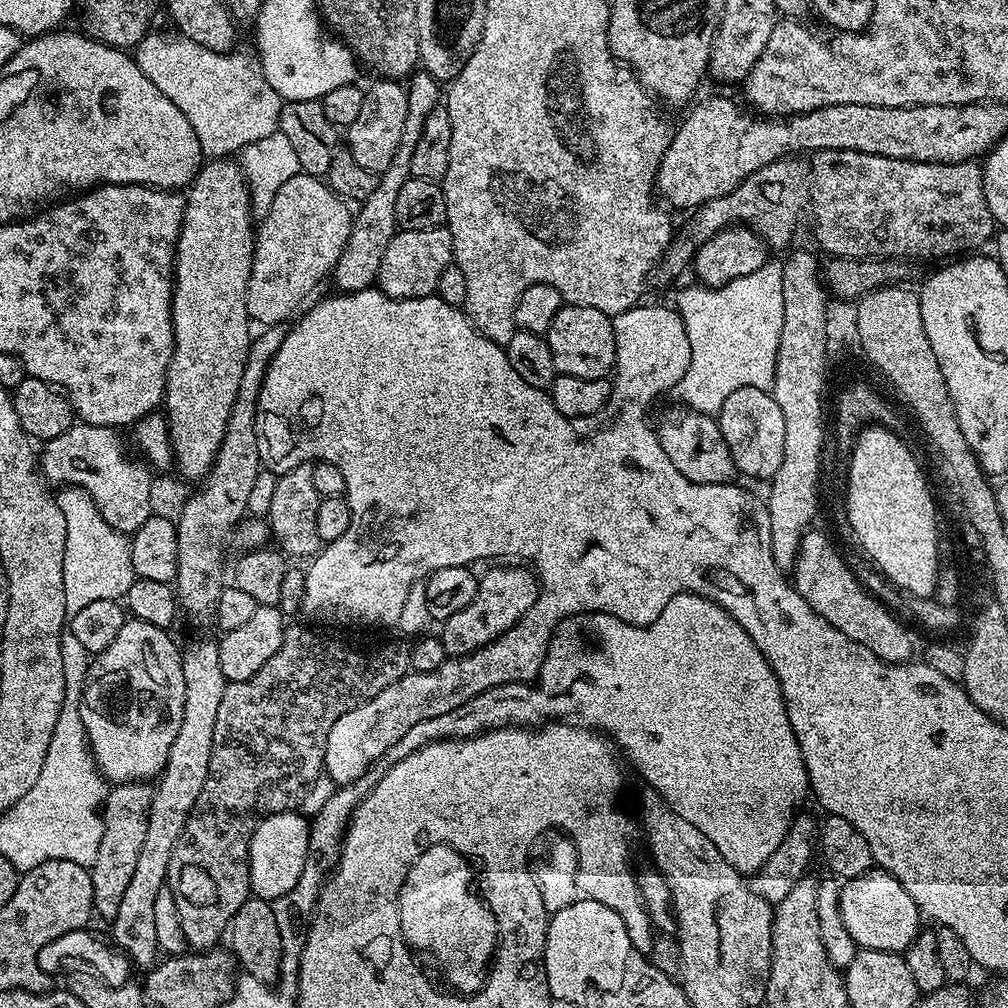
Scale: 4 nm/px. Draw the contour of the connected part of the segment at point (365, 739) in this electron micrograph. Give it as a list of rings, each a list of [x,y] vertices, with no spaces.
[[[472,652],[466,656],[446,658],[433,671],[409,671],[374,698],[347,711],[334,722],[327,734],[324,772],[338,786],[356,781],[369,768],[370,763],[403,738],[415,724],[448,714],[476,696],[472,692]]]

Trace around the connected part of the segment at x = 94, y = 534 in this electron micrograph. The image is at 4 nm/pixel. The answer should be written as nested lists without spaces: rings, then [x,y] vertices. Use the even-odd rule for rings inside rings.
[[[64,486],[55,493],[55,498],[62,510],[62,515],[66,517],[66,554],[62,562],[62,582],[66,590],[68,617],[78,614],[78,610],[82,610],[82,606],[87,606],[89,602],[99,602],[102,598],[120,600],[127,597],[130,586],[138,579],[130,558],[129,537],[123,532],[114,530],[114,526],[110,526],[110,522],[102,518],[98,506],[94,506],[86,490]]]

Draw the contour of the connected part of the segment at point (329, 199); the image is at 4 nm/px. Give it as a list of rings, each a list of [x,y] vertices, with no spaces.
[[[299,174],[282,183],[281,188],[274,194],[269,212],[259,221],[254,232],[256,249],[252,255],[250,282],[246,294],[248,318],[258,319],[268,325],[284,324],[287,316],[319,286],[320,279],[324,275],[325,279],[335,269],[346,246],[346,238],[350,238],[353,215],[353,209],[344,197],[329,188],[321,177]]]

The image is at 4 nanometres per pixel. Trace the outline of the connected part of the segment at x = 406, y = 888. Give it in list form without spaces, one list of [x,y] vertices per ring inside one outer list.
[[[432,844],[430,847],[423,849],[418,859],[412,863],[406,878],[402,882],[402,888],[399,891],[398,898],[399,924],[402,926],[404,940],[407,941],[409,947],[414,949],[417,953],[422,952],[424,955],[432,958],[433,962],[444,974],[446,980],[444,982],[453,991],[459,992],[460,995],[472,995],[484,987],[484,982],[487,980],[487,974],[490,970],[493,958],[495,957],[495,951],[499,945],[499,930],[496,915],[493,914],[474,889],[474,868],[472,876],[471,867],[473,868],[473,865],[469,862],[469,859],[461,855],[460,852],[454,850],[448,844]]]

